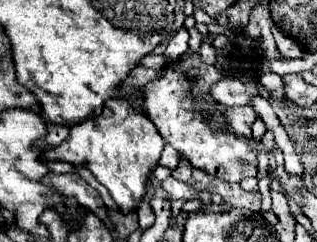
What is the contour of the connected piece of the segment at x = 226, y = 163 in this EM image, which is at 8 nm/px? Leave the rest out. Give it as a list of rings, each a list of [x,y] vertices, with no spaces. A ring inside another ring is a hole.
[[[185,51],[173,63],[167,63],[161,75],[149,81],[143,87],[143,105],[147,117],[155,123],[161,137],[173,145],[183,159],[187,159],[193,167],[203,169],[211,175],[227,182],[240,183],[243,179],[254,177],[257,167],[243,164],[239,160],[257,163],[256,155],[250,150],[247,137],[252,136],[252,125],[255,123],[255,111],[251,105],[227,107],[211,97],[211,87],[221,79],[221,69],[215,65],[205,65],[199,53]],[[207,111],[223,111],[227,115],[227,131],[213,129],[207,123]]]

